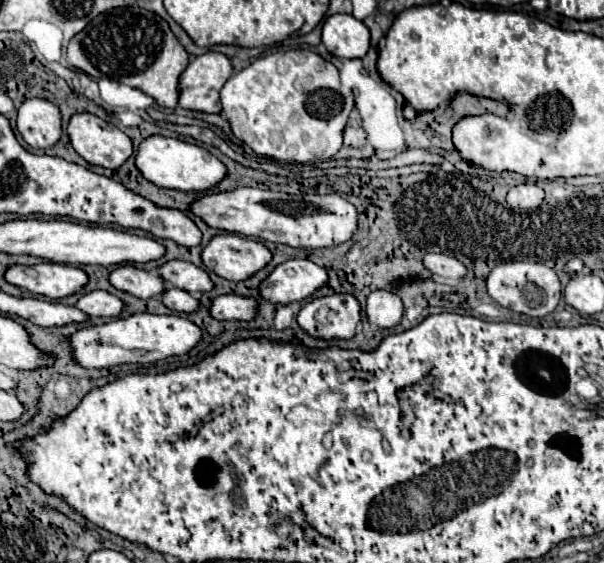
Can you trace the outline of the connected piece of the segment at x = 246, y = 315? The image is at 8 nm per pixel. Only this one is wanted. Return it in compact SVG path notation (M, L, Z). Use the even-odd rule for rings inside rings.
M217 296L211 302L209 314L215 320L251 320L257 314L257 302L243 296Z

